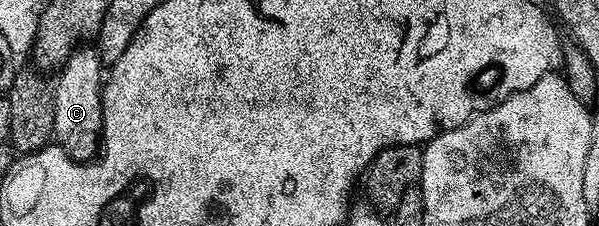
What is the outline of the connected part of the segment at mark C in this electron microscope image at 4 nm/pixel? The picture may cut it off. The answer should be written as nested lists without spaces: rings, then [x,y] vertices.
[[[77,46],[68,56],[60,75],[54,79],[54,129],[55,138],[64,152],[77,163],[87,163],[97,158],[101,150],[104,130],[104,101],[102,98],[102,60],[95,46]]]

